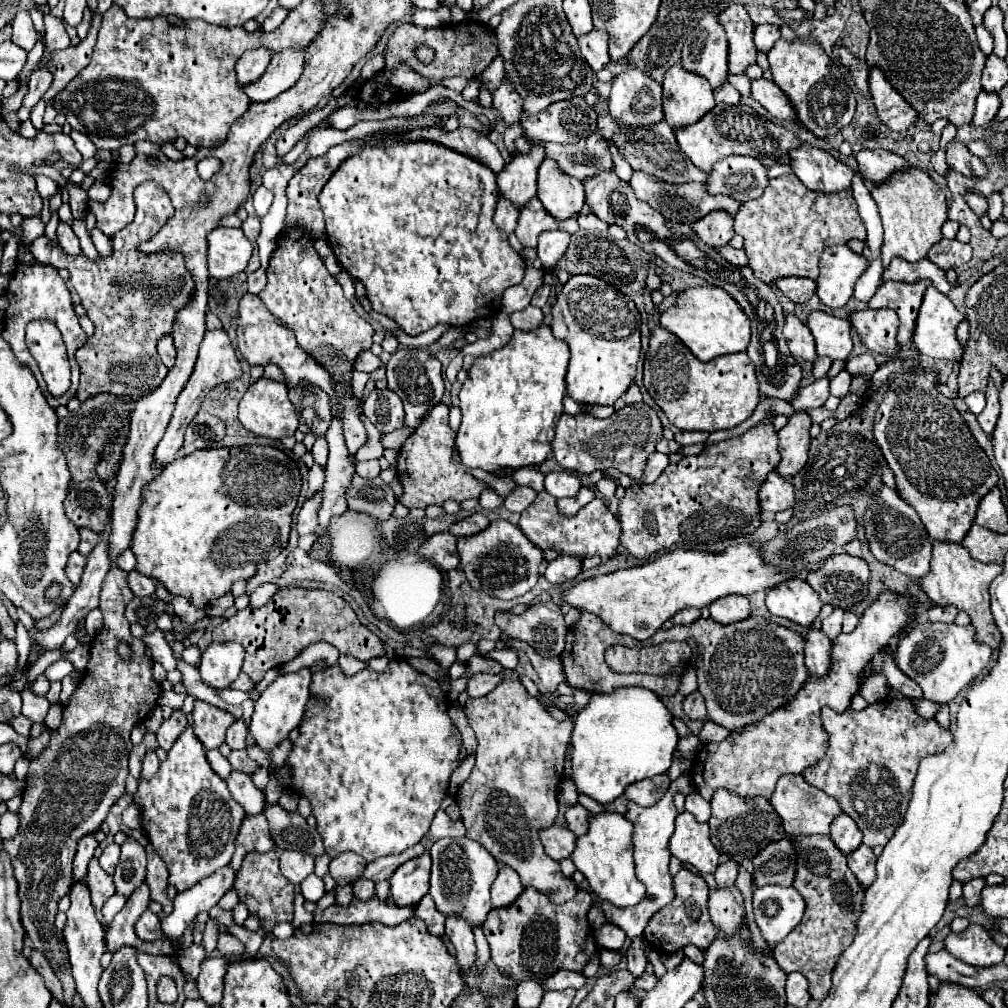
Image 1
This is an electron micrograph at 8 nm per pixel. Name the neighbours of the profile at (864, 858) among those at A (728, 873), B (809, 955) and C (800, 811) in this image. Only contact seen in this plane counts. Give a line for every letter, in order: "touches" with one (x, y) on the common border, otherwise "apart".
A: apart
B: touches (853, 873)
C: apart

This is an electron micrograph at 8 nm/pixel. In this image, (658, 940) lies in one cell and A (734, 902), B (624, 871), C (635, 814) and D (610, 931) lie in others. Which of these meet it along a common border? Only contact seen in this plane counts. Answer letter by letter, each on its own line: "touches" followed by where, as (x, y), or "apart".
A: touches (710, 915)
B: apart
C: touches (662, 907)
D: apart

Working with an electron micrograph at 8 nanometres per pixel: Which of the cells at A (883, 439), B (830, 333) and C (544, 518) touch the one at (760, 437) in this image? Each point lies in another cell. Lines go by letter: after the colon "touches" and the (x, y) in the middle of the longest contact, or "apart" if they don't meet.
A: apart
B: apart
C: touches (620, 531)

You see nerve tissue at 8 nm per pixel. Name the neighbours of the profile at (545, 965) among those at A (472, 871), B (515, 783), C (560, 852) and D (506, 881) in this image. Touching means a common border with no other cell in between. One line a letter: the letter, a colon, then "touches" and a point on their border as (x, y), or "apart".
A: touches (486, 916)
B: touches (550, 894)
C: apart
D: touches (511, 902)

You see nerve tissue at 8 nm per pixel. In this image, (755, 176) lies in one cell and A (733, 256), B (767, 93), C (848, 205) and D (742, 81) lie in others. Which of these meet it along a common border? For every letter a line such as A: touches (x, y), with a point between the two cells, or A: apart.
A: apart
B: apart
C: touches (760, 195)
D: apart

